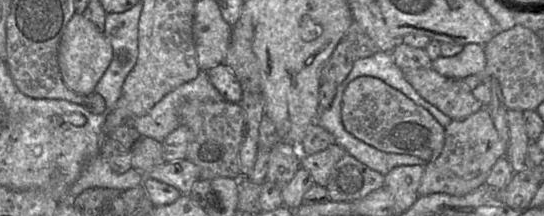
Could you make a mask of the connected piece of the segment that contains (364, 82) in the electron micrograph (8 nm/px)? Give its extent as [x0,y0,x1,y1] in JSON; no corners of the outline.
[341,76,445,163]

